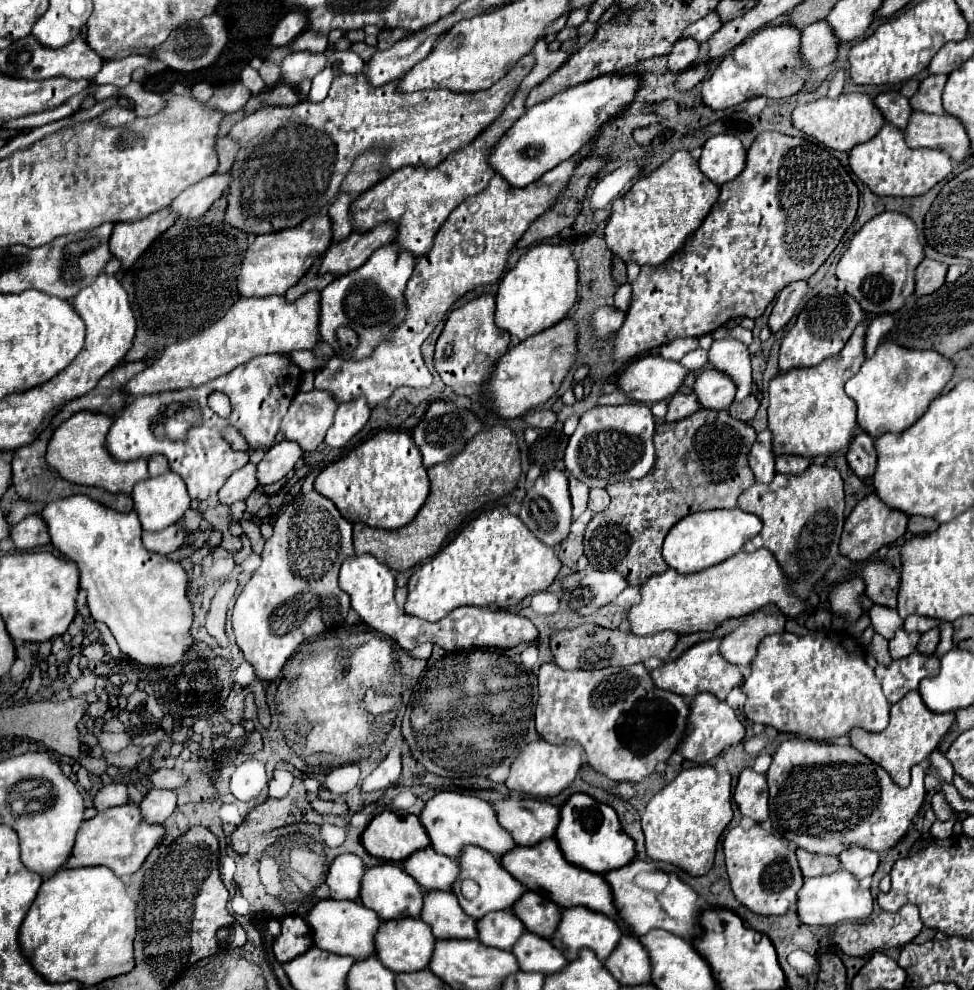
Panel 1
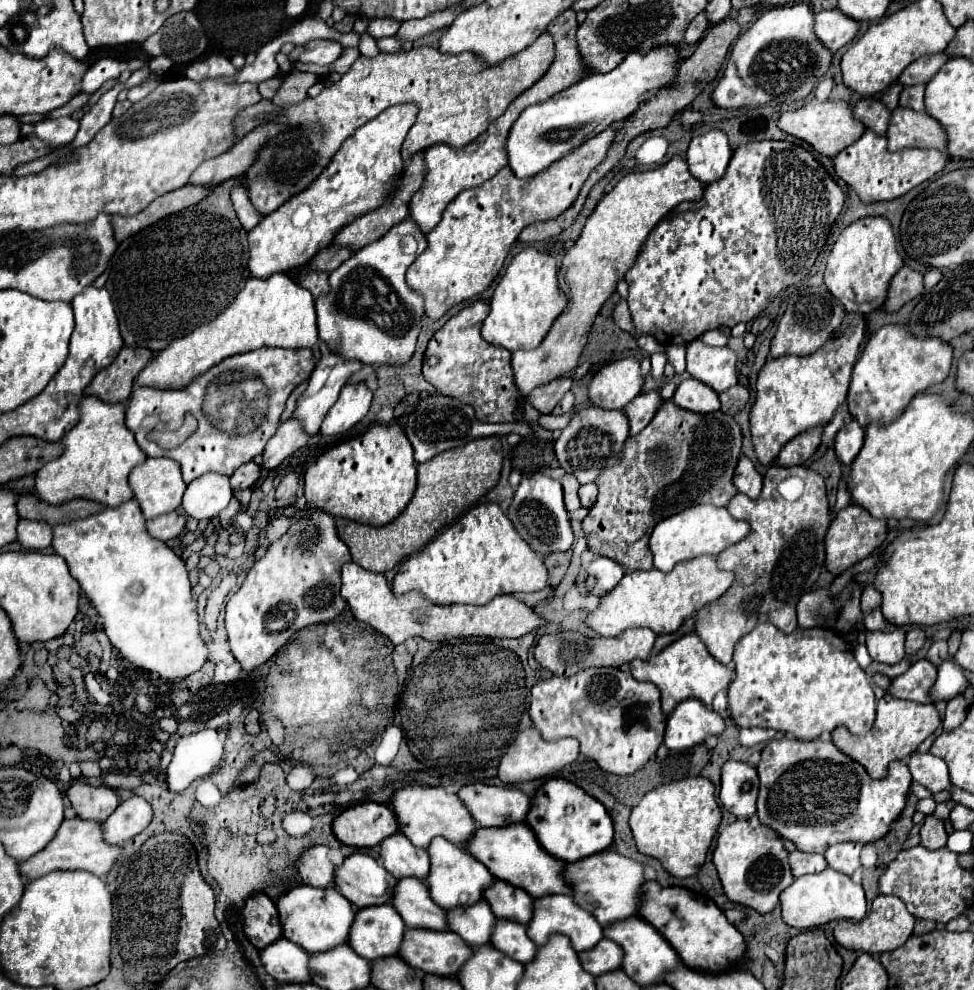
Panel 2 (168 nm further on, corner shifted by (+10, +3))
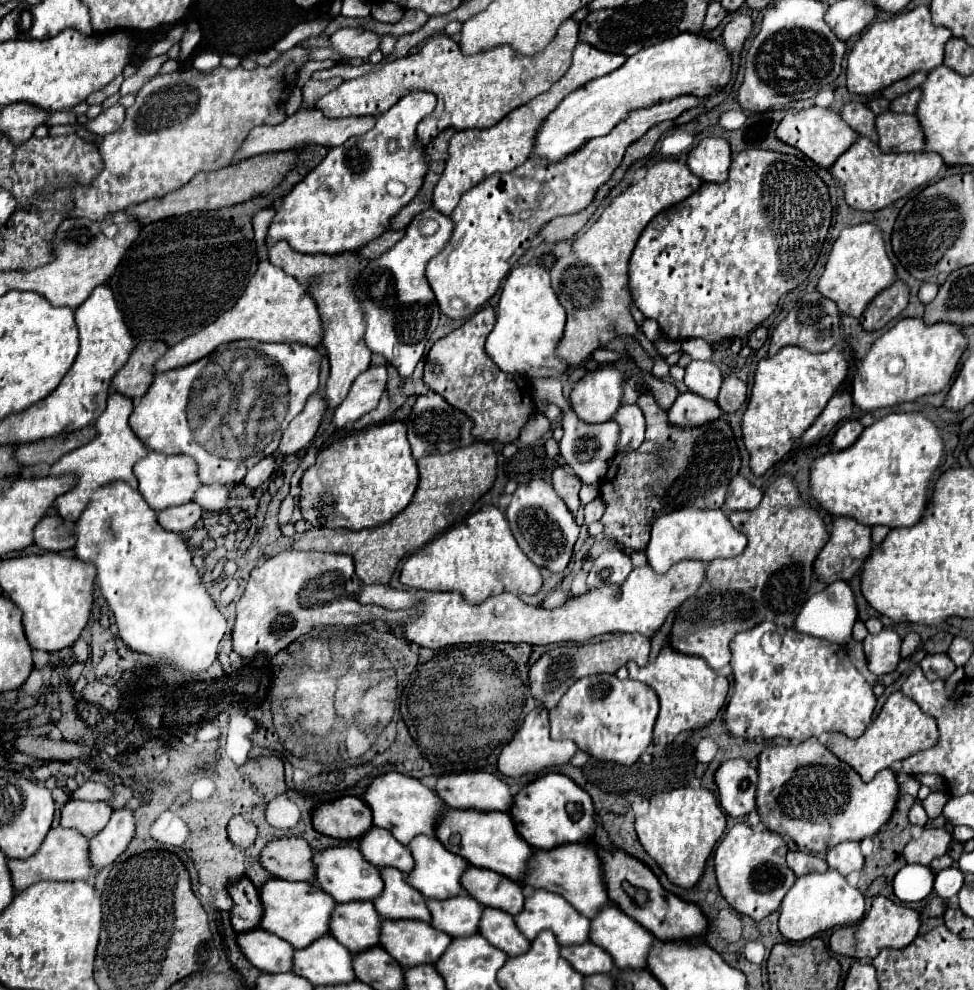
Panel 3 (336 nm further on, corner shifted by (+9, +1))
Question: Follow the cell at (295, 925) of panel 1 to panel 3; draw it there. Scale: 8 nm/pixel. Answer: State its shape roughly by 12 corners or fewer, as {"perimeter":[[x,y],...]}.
{"perimeter":[[248,877],[232,881],[232,927],[256,929],[262,919],[258,889]]}

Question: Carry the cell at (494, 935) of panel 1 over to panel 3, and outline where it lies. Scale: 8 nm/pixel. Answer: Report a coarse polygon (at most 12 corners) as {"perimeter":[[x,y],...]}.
{"perimeter":[[460,893],[426,901],[434,929],[450,937],[478,933],[482,905]]}

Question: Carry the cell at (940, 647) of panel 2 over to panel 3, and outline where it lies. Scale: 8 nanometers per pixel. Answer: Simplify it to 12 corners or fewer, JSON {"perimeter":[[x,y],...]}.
{"perimeter":[[944,653],[920,661],[930,681],[948,679],[956,665]]}

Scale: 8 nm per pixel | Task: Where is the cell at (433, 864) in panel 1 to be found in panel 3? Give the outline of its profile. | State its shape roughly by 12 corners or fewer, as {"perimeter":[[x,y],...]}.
{"perimeter":[[368,829],[360,853],[376,867],[408,873],[414,859],[386,829]]}

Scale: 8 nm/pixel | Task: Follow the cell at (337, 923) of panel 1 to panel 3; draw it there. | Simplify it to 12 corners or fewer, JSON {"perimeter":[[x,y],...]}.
{"perimeter":[[312,883],[260,887],[260,927],[294,949],[328,933],[334,903]]}

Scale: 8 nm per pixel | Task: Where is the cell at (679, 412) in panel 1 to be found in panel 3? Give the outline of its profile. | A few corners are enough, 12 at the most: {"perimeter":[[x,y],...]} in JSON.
{"perimeter":[[638,405],[620,407],[616,451],[638,449],[644,441],[644,415]]}

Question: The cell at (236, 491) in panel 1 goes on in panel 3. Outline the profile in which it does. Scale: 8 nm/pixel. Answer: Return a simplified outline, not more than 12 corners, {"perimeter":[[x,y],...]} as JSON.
{"perimeter":[[272,455],[246,473],[244,485],[260,487],[276,469]]}

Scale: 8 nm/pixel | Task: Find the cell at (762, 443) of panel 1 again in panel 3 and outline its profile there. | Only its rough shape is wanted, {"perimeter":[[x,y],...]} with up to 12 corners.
{"perimeter":[[742,475],[730,481],[724,511],[750,511],[762,499]]}

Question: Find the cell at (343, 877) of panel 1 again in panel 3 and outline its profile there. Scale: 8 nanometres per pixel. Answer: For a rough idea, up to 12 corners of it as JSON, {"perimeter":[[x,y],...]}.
{"perimeter":[[300,837],[270,841],[260,865],[286,881],[312,881],[312,849]]}

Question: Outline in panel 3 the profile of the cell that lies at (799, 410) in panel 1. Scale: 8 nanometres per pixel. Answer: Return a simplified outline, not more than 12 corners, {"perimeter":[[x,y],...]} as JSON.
{"perimeter":[[844,343],[758,363],[742,417],[764,475],[844,381]]}

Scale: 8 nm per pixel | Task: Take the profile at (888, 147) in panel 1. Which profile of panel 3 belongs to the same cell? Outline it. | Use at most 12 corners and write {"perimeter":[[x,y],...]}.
{"perimeter":[[868,137],[830,173],[874,213],[930,183],[936,153],[882,153]]}

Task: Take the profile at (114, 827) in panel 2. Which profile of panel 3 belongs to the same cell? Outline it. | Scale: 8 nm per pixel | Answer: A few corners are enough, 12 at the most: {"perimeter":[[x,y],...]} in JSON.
{"perimeter":[[132,809],[112,813],[90,839],[96,873],[114,863],[134,837]]}

